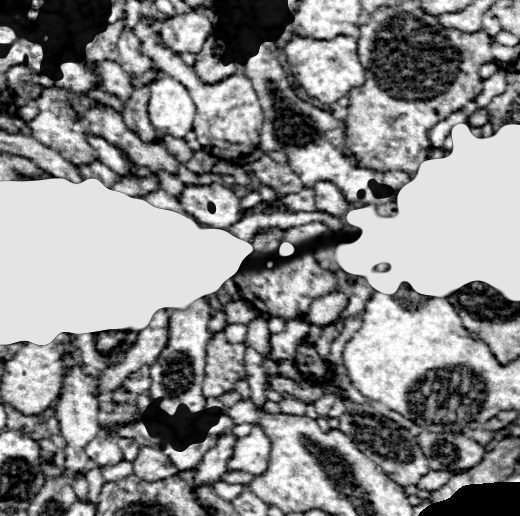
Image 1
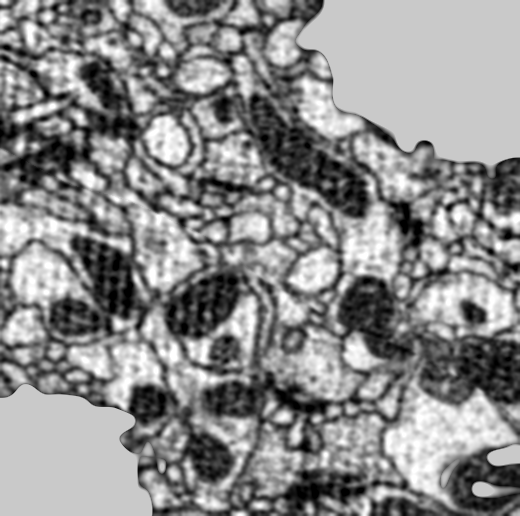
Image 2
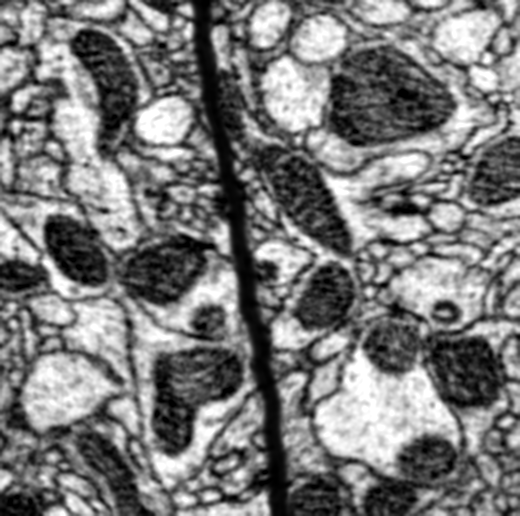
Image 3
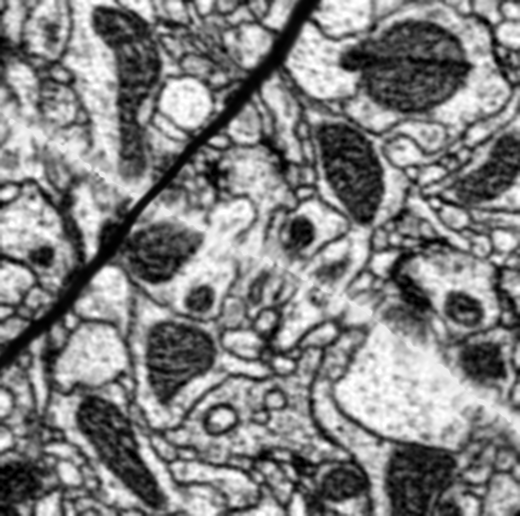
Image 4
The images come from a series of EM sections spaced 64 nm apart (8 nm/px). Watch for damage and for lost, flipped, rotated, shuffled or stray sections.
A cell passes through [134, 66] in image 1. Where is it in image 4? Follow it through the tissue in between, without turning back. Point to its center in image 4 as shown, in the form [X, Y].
[171, 44]

